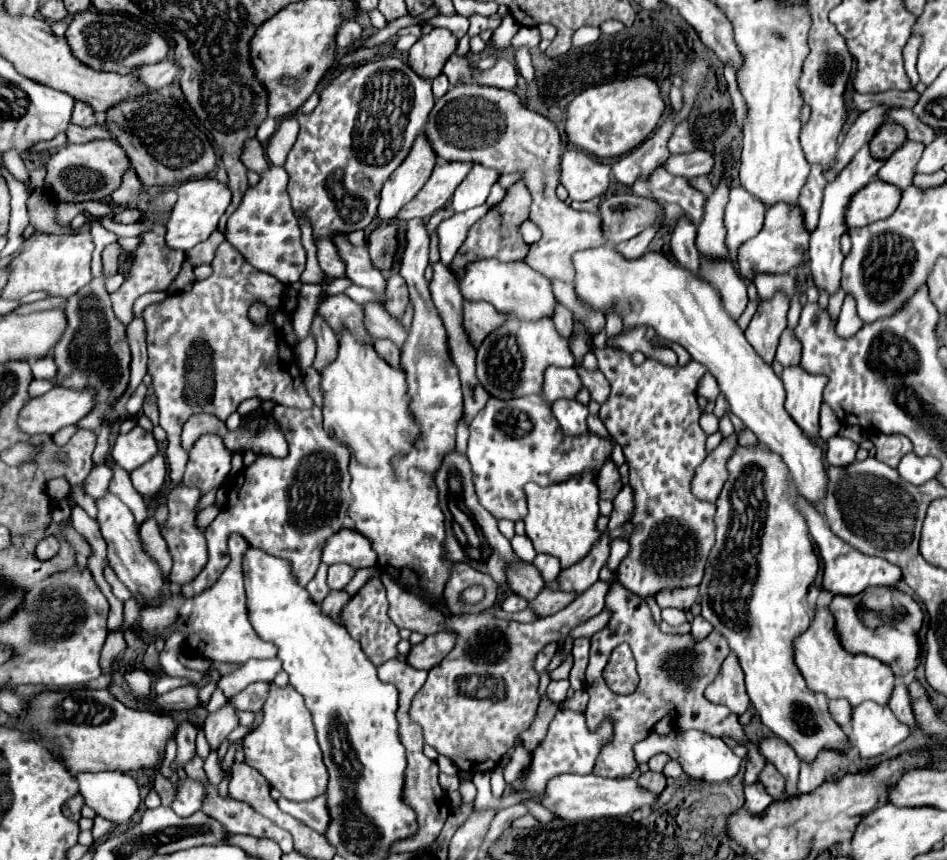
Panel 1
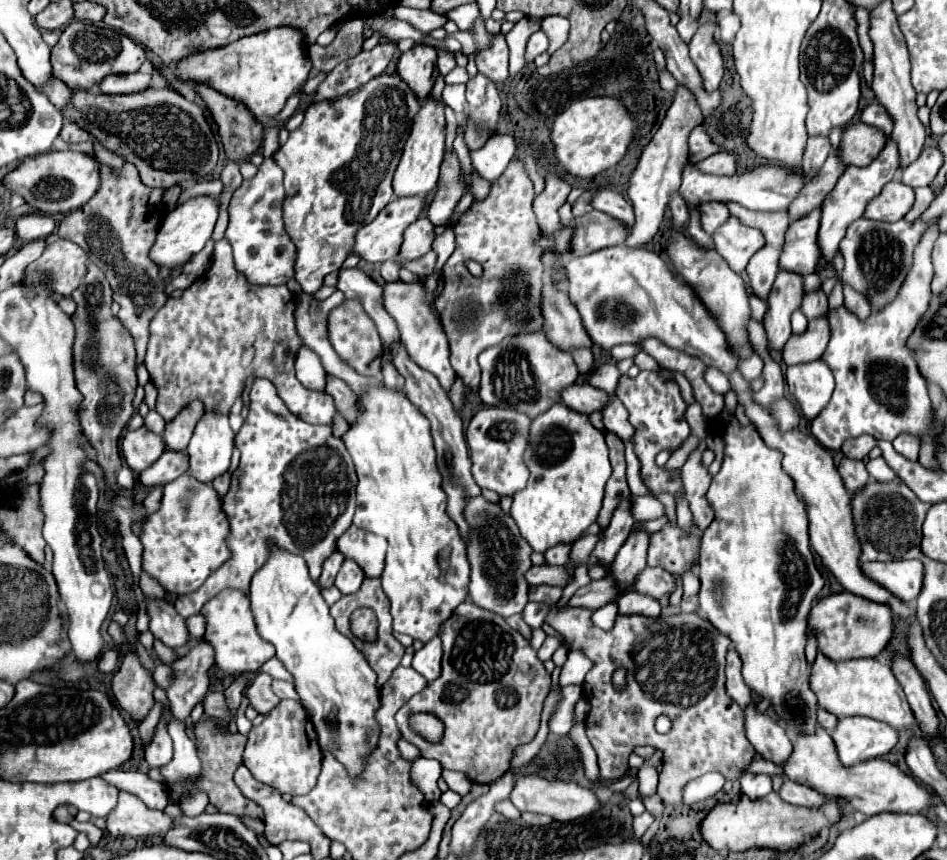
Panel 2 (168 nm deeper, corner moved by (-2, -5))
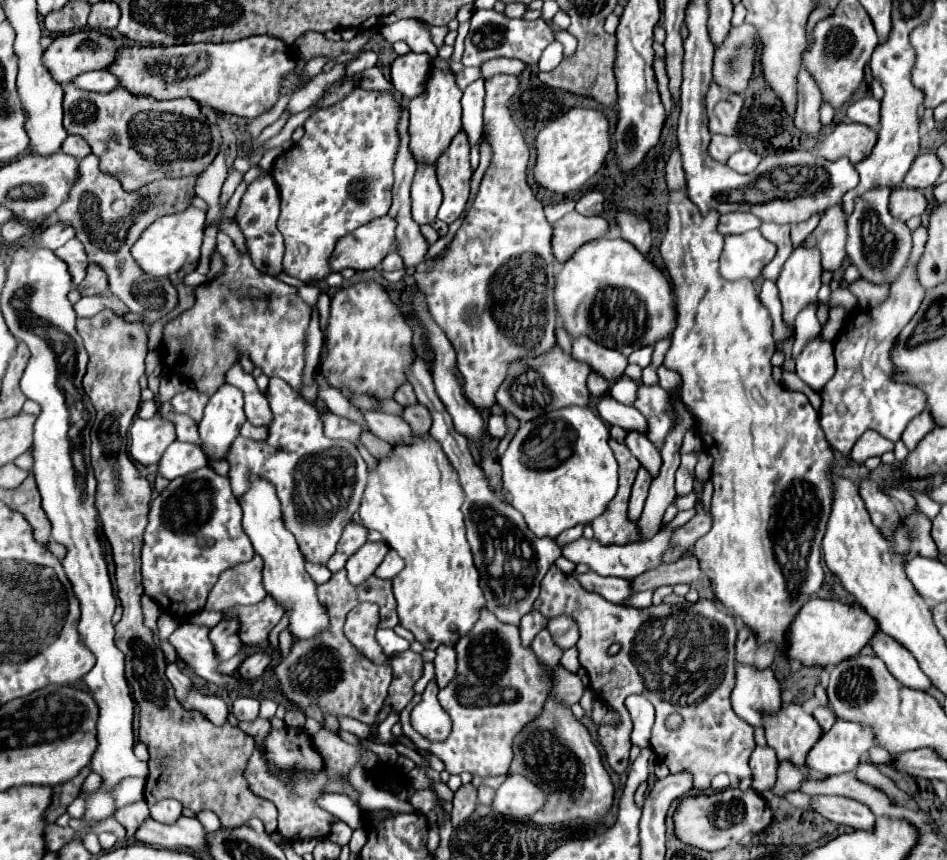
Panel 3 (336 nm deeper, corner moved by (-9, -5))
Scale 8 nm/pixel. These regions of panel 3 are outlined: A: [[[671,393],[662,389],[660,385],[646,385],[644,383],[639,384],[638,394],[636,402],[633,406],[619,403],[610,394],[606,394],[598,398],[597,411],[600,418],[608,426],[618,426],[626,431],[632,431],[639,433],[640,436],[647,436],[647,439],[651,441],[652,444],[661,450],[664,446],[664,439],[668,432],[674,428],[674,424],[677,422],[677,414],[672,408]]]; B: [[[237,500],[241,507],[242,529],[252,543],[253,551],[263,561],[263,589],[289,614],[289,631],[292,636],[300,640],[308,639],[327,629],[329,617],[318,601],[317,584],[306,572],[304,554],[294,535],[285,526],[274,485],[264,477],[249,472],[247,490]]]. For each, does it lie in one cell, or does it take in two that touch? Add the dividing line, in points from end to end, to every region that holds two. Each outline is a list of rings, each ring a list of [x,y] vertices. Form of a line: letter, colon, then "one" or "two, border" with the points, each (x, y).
A: two, border (633, 406), (647, 420), (647, 435)
B: one

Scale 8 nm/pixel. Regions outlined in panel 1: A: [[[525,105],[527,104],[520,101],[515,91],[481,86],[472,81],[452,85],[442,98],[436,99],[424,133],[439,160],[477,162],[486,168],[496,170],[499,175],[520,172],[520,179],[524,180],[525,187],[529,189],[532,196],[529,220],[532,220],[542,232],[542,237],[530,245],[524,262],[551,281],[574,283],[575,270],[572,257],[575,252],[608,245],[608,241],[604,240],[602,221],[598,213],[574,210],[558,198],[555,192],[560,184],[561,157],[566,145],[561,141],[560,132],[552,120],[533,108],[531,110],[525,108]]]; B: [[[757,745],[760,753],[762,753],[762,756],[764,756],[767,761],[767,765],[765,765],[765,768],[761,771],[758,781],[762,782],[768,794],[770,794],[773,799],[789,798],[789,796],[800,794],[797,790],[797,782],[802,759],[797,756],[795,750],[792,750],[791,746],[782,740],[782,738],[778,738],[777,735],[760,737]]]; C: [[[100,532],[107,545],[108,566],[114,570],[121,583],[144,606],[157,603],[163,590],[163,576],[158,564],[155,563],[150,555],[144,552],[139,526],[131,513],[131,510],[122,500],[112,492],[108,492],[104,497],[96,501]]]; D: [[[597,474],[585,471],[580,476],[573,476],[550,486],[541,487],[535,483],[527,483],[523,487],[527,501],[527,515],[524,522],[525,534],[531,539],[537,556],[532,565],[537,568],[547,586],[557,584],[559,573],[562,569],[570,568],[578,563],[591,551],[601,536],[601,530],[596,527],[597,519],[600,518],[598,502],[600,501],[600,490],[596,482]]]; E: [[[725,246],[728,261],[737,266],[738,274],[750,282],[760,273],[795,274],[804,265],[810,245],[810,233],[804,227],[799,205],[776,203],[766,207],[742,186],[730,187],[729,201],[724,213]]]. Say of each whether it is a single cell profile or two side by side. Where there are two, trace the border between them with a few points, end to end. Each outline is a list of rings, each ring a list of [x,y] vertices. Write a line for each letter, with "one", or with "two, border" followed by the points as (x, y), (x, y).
A: one
B: two, border (767, 763), (769, 762), (785, 780), (785, 791), (782, 797)
C: one
D: two, border (537, 553), (554, 555), (559, 560), (562, 568)
E: two, border (766, 207), (760, 229), (739, 248), (735, 263)

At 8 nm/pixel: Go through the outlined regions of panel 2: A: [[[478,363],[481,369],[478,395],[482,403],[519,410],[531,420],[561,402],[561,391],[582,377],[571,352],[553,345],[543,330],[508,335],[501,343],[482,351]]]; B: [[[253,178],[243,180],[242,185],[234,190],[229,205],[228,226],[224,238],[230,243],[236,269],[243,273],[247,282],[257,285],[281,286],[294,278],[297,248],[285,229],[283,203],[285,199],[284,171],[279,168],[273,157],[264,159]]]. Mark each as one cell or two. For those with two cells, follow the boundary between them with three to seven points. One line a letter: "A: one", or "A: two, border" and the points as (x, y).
A: one
B: one

